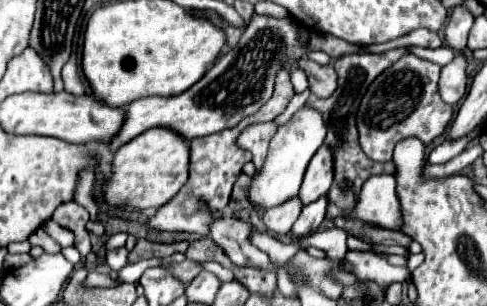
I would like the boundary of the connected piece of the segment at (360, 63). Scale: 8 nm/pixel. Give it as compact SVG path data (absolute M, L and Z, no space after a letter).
M399 48L399 50L389 50L389 52L383 52L383 54L351 54L351 56L343 56L339 60L335 60L335 70L337 70L337 90L321 100L311 100L307 102L305 106L307 108L313 108L317 112L321 112L325 124L327 124L327 136L325 136L325 146L331 150L333 154L333 186L331 190L327 192L327 198L329 198L329 206L327 206L327 214L325 214L325 220L333 220L337 216L345 216L353 210L355 202L357 202L357 194L363 186L363 182L369 178L369 176L375 176L375 174L393 174L397 172L395 170L373 170L377 168L373 160L369 160L361 146L359 146L359 132L357 132L357 110L359 110L359 104L361 104L361 98L363 94L367 92L369 84L385 70L389 68L391 64L395 64L403 54L407 54L409 48Z

